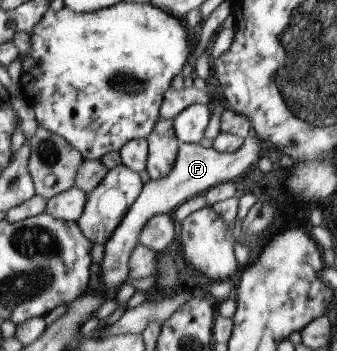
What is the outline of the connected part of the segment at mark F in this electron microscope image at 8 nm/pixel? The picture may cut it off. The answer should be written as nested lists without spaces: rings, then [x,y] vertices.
[[[253,132],[245,138],[242,148],[238,152],[234,152],[234,154],[216,152],[214,147],[204,148],[200,143],[179,143],[176,160],[170,174],[162,176],[158,180],[150,179],[146,184],[143,184],[138,198],[128,209],[122,222],[114,230],[113,235],[106,240],[104,258],[100,262],[98,274],[95,274],[104,282],[104,288],[114,290],[116,293],[120,286],[126,282],[129,277],[128,262],[130,262],[130,256],[132,256],[132,251],[136,248],[136,245],[139,244],[138,238],[140,238],[142,228],[146,226],[146,222],[152,216],[158,216],[158,214],[172,215],[174,210],[184,202],[194,198],[194,196],[205,194],[209,188],[217,184],[234,181],[235,178],[242,176],[252,164],[257,162],[266,153],[267,149],[266,144]]]

